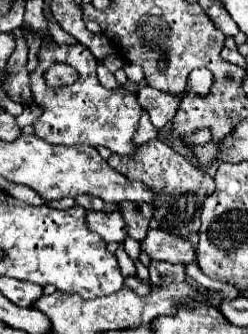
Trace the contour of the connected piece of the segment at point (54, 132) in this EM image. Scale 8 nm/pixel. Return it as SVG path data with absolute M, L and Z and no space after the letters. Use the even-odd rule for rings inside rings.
M38 31L40 37L40 49L38 49L38 67L30 73L30 89L32 89L32 101L40 107L42 115L34 121L34 135L48 143L60 143L60 145L90 145L90 147L108 147L112 153L132 157L138 149L134 143L134 133L140 125L142 107L138 103L136 93L124 91L124 87L118 87L118 91L108 91L96 75L96 59L82 43L74 45L60 45L52 39L48 39L42 31ZM64 61L72 65L80 79L62 89L50 89L44 83L44 71L56 63Z

